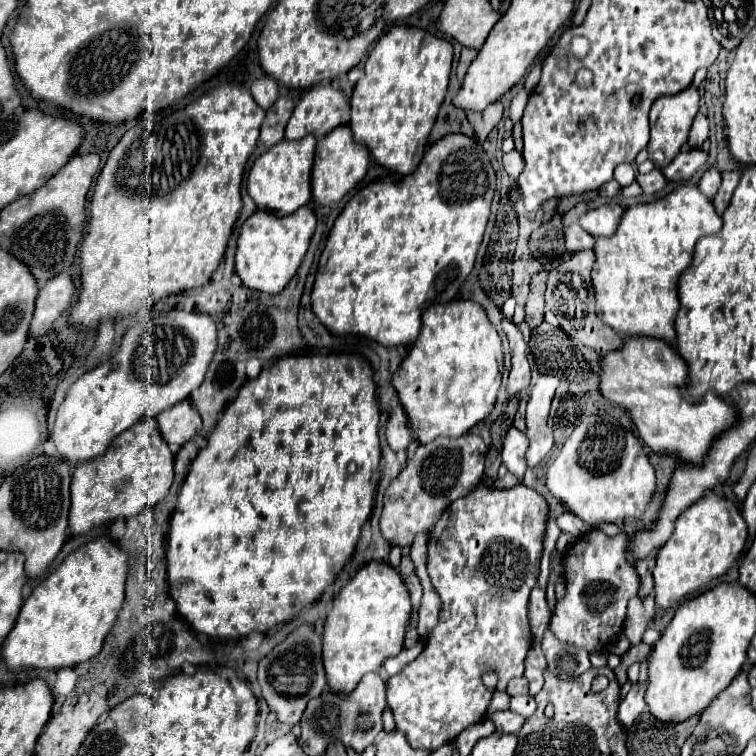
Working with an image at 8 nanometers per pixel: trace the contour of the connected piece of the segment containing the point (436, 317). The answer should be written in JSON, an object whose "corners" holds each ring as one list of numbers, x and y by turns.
{"corners":[[473,300,431,304,421,322,421,334,395,372,393,386,415,438,425,444,439,436,459,438,491,414,501,386,503,346,485,310]]}

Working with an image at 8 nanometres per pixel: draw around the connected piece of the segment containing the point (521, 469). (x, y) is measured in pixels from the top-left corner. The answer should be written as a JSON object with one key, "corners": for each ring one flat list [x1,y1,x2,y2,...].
{"corners":[[515,426,507,432,505,440,503,440,503,464,507,466,509,472,513,472,515,476,523,478,525,470,527,470,527,462,525,462,525,450,529,446,529,440,523,432,519,432]]}

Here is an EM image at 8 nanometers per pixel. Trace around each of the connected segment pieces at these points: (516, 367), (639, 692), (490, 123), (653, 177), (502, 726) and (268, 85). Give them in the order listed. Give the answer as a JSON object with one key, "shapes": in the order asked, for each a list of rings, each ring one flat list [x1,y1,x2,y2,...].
{"shapes":[[[503,318,501,326,503,326,503,332,505,332,509,348,511,348,511,374,509,374,507,394,509,394,509,398,515,398,529,386,529,380,531,380,529,350,527,350,527,344,525,344,523,334,517,328,517,324]],[[635,682,631,686,629,694,621,700,617,718,625,728,629,728,635,722,635,718,643,712,643,708,645,708,645,682,643,684]],[[499,100,489,104,483,112,473,112,473,110,467,112,467,120,473,124,479,142,485,142,487,134,499,124,501,118,503,118,503,104]],[[653,168,649,174,639,174,639,176,637,176,637,182,641,184,641,188,643,188,643,192,645,192,647,196,659,194,659,192,663,192,665,186,667,186,667,180,665,180,665,176,661,174,659,168]],[[511,710,497,712,497,714,493,714,491,720,493,720,493,724,497,726,497,730,499,730,501,734,517,734,517,732,521,730,523,722,525,722,519,714,515,714,515,712,511,712]],[[271,76,259,78,259,80,255,80,253,86,251,86,251,94,253,94,255,102,257,102,261,108,267,110,269,106,273,106,273,102,275,102,277,96,279,96,279,84,277,84,277,80,271,78]]]}

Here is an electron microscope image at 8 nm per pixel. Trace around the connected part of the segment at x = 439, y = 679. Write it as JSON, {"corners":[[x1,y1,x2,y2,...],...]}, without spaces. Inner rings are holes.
{"corners":[[481,478,465,498,459,498,445,510,431,530,427,572,441,598,439,624,429,634,425,650,399,674,391,676,387,684,387,706,393,712,397,730,405,734,409,746,415,750,437,750,439,746,453,742,465,726,471,726,485,716,495,690,505,692,511,678,523,676,523,662,531,648,527,602,539,578,547,522,549,504,539,492,523,484,515,488,495,488,487,478],[491,670,497,674,497,686,493,690,483,684,483,674]]}

